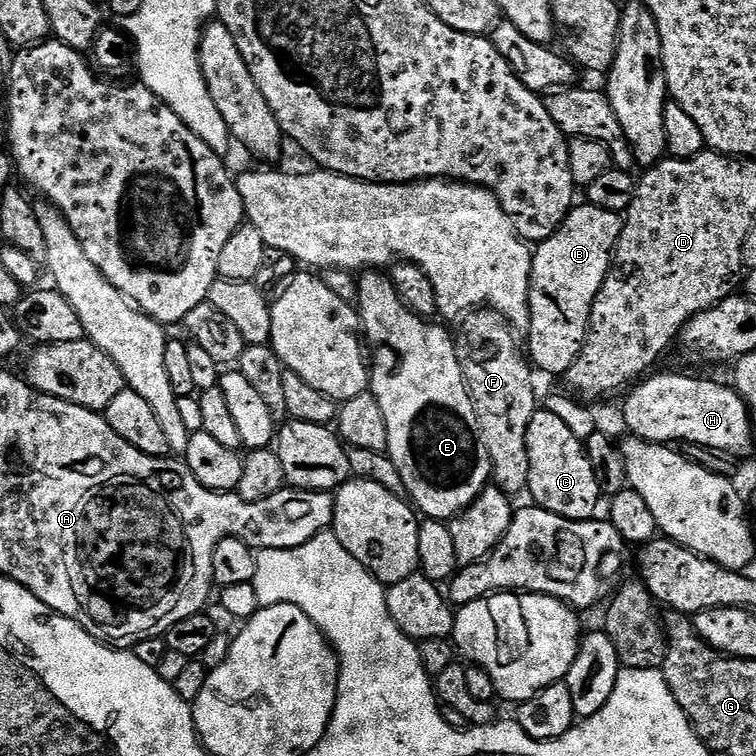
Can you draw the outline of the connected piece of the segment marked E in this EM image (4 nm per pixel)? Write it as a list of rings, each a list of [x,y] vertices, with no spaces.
[[[365,271],[359,281],[360,327],[370,349],[370,390],[374,398],[378,398],[378,406],[382,406],[382,418],[386,418],[386,454],[394,466],[398,466],[398,474],[402,474],[408,491],[407,499],[421,517],[445,522],[454,520],[472,505],[484,488],[489,487],[492,478],[490,454],[486,454],[486,446],[480,441],[478,414],[458,362],[457,341],[455,344],[451,334],[439,328],[436,322],[423,320],[409,310],[383,271]]]

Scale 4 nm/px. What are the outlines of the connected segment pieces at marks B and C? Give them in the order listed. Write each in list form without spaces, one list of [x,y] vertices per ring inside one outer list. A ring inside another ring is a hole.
[[[587,202],[581,204],[581,208],[580,205],[573,207],[557,232],[550,238],[539,241],[532,253],[530,294],[528,295],[530,318],[526,329],[526,335],[528,335],[526,352],[537,369],[540,367],[542,371],[549,372],[556,378],[563,377],[564,373],[570,370],[570,366],[574,366],[586,342],[594,298],[598,298],[598,290],[602,290],[604,280],[608,277],[616,243],[620,237],[620,231],[624,229],[621,213],[602,210]]]
[[[537,410],[526,430],[526,450],[530,458],[526,492],[532,495],[531,503],[535,507],[567,520],[590,520],[597,515],[596,507],[602,504],[598,478],[594,478],[590,458],[584,452],[584,441],[570,431],[562,418],[546,410]]]

